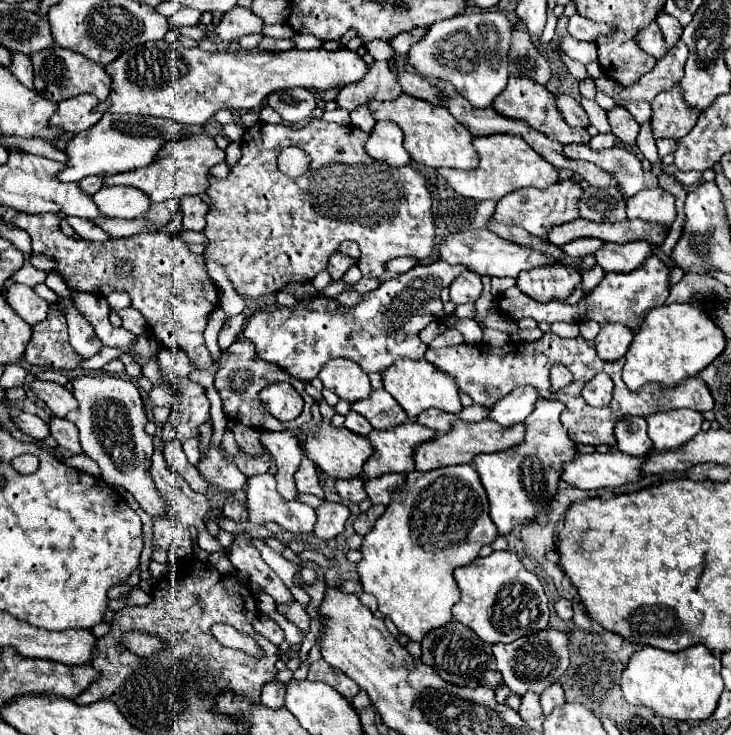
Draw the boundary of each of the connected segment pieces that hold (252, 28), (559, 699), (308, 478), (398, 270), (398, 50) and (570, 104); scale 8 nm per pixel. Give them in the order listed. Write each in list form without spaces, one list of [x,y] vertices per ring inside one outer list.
[[[235,6],[223,14],[221,24],[215,28],[215,32],[219,34],[221,40],[235,42],[247,34],[255,34],[255,32],[259,34],[261,28],[263,28],[263,20],[259,16],[255,16],[249,8]]]
[[[559,682],[551,684],[543,694],[541,694],[541,708],[545,714],[551,714],[553,708],[565,704],[565,694],[563,694],[563,688]]]
[[[303,458],[299,470],[295,472],[295,488],[297,488],[297,492],[313,494],[317,498],[323,498],[323,490],[319,486],[315,464],[309,458]]]
[[[395,258],[387,264],[387,272],[395,272],[395,274],[403,274],[409,268],[413,268],[417,264],[415,258]]]
[[[415,28],[411,32],[403,32],[403,34],[397,34],[395,38],[391,38],[391,46],[395,50],[395,54],[407,54],[411,44],[415,44],[417,40],[421,40],[425,36],[425,28]]]
[[[555,94],[555,98],[557,98],[557,108],[569,126],[581,126],[581,128],[589,126],[589,118],[577,100],[573,100],[567,94]]]

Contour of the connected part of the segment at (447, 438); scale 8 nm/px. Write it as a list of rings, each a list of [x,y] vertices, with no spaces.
[[[457,420],[453,424],[451,432],[439,434],[437,440],[433,438],[429,442],[423,442],[415,450],[415,464],[417,464],[417,470],[421,470],[421,472],[443,468],[443,466],[453,466],[453,464],[471,464],[477,454],[491,454],[491,452],[509,450],[509,448],[521,444],[523,438],[525,438],[525,426],[523,424],[515,424],[515,426],[505,428],[505,426],[497,424],[495,420],[481,420],[481,422]]]

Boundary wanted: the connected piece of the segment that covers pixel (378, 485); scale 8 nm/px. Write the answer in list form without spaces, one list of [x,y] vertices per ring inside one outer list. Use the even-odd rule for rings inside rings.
[[[385,474],[381,478],[367,478],[365,492],[373,504],[389,504],[393,492],[403,484],[403,474]]]

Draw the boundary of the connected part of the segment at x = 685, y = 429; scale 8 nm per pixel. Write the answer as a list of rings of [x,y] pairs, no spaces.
[[[667,410],[655,412],[647,418],[649,424],[649,438],[653,440],[653,448],[657,452],[675,450],[689,442],[703,424],[699,412],[693,410]]]

